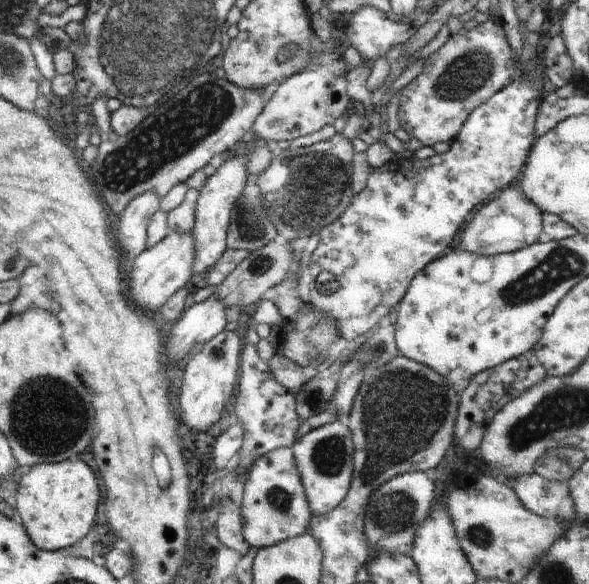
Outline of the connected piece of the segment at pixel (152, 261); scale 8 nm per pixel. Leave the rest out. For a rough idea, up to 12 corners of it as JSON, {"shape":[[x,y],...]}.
{"shape":[[171,232],[128,266],[132,302],[159,310],[189,287],[192,233]]}

